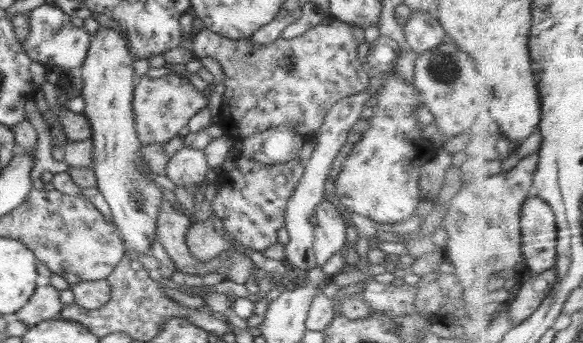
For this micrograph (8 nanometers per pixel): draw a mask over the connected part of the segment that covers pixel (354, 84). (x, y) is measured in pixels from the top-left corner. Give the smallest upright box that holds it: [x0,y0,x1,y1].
[190,16,369,140]

